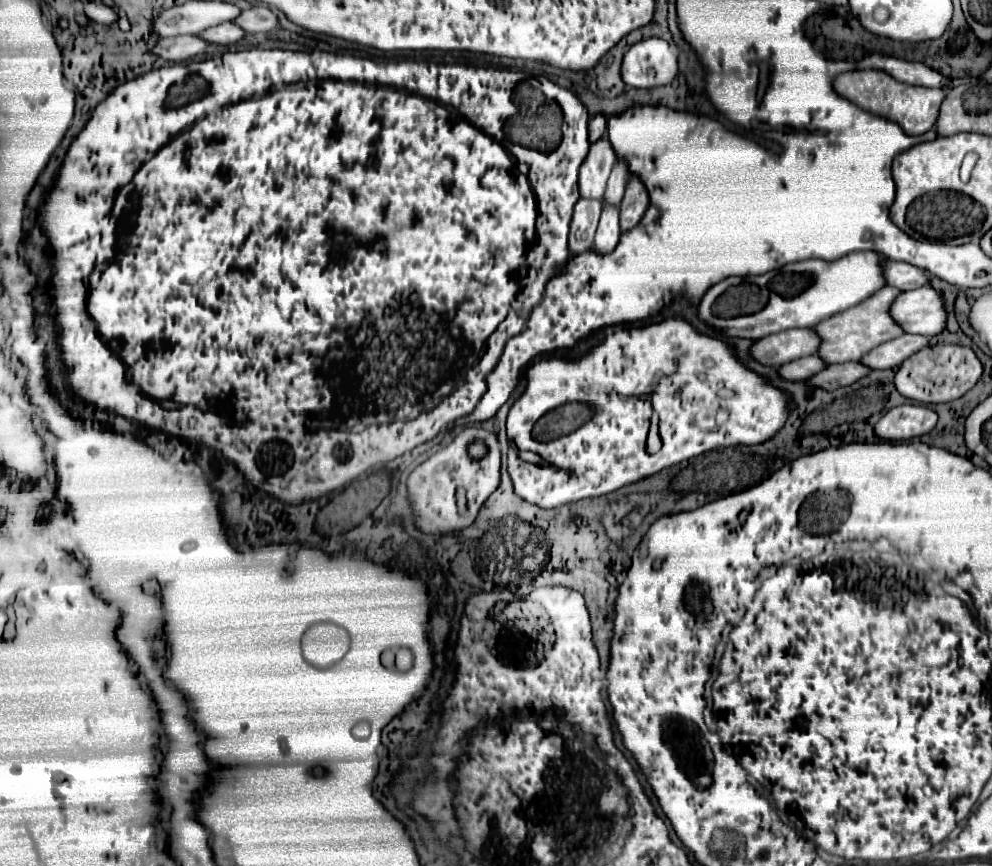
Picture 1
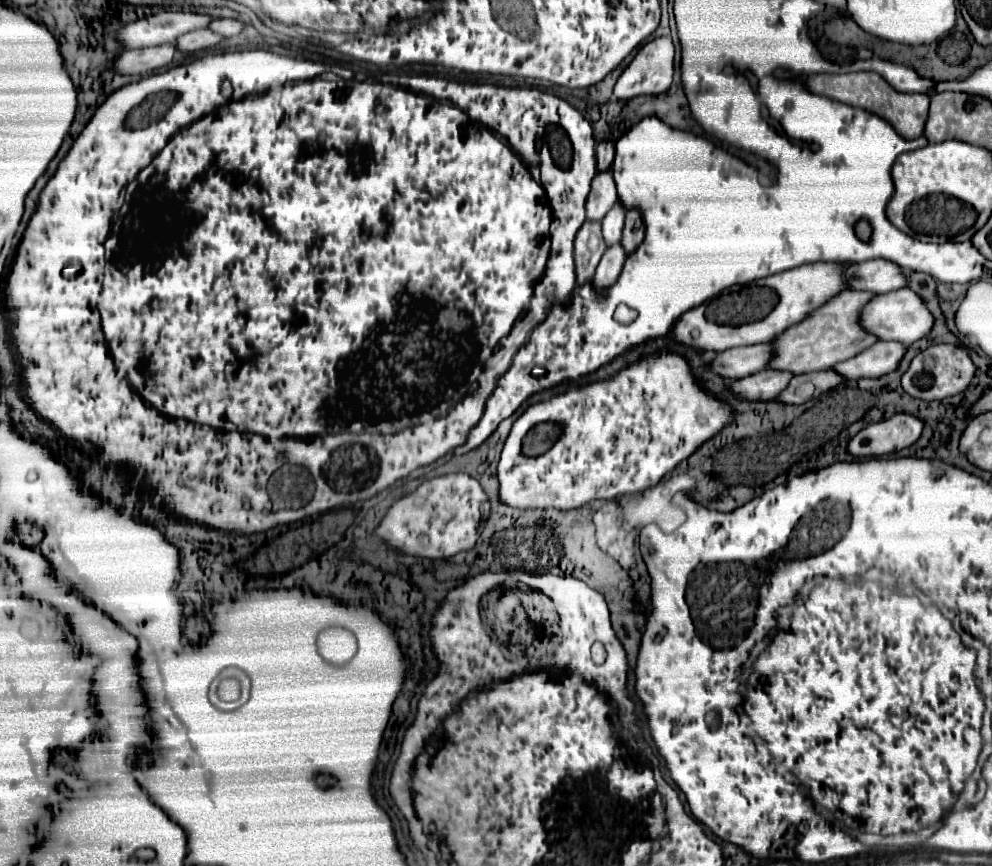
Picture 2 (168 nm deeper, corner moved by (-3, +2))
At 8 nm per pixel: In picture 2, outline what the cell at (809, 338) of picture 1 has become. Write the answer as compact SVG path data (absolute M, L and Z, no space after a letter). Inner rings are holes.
M770 344L740 346L716 354L716 358L708 362L708 368L726 380L738 380L748 374L764 370L768 366L770 356Z

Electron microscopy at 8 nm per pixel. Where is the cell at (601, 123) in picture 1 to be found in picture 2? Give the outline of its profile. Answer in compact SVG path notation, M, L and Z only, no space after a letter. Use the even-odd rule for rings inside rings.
M600 142L596 148L596 160L598 160L598 172L606 172L612 168L614 160L614 146L612 142Z

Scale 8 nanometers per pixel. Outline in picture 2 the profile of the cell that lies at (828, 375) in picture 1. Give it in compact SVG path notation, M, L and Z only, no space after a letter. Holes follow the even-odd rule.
M824 370L824 372L812 372L812 374L800 374L794 376L788 384L788 388L784 388L776 400L780 404L790 404L790 406L798 406L804 404L812 398L818 398L820 394L836 388L838 384L842 384L844 378L838 376L834 370Z

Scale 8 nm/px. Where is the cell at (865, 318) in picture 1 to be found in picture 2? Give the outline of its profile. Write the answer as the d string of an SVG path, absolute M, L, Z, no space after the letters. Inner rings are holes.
M840 292L832 296L826 304L812 310L802 322L786 328L780 332L770 344L772 344L772 358L768 362L770 370L784 370L794 376L818 372L818 370L830 370L834 364L854 358L860 354L866 346L872 346L876 338L868 332L864 332L858 324L860 320L860 308L870 300L870 292Z

